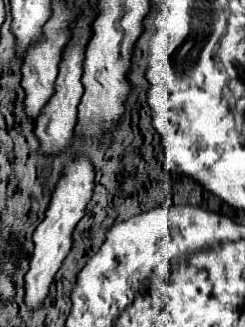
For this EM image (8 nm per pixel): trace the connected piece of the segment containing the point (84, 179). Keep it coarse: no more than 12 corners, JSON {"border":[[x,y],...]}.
{"border":[[68,164],[32,236],[28,310],[40,308],[94,190],[94,168]]}

